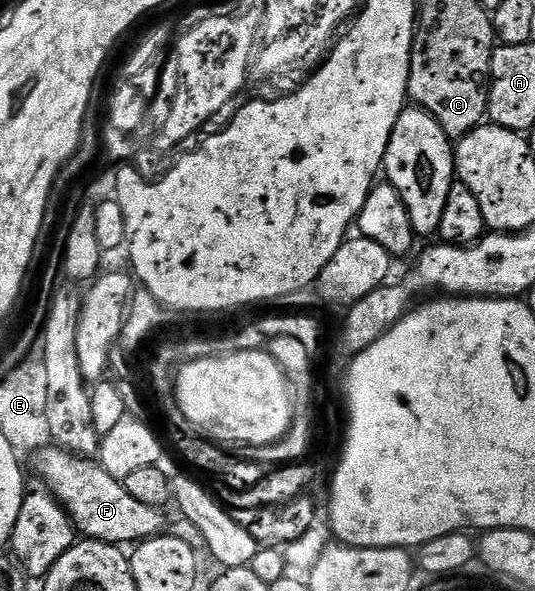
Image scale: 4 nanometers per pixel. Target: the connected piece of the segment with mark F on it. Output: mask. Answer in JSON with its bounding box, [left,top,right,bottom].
[35,444,165,543]

